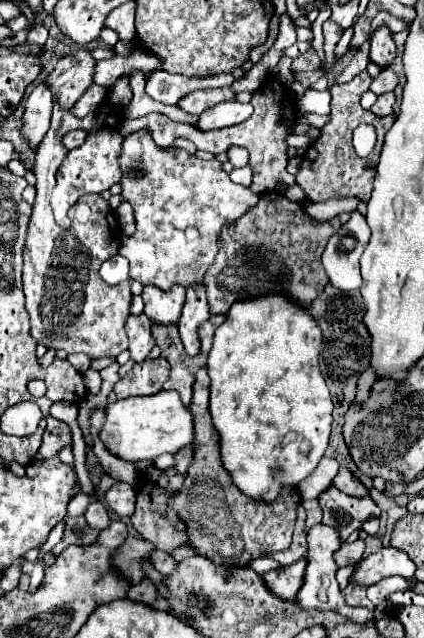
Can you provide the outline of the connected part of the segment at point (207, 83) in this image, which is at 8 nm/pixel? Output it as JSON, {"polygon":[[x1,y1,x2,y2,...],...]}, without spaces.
{"polygon":[[157,71,149,77,145,91,149,97,155,101,161,101,165,105,177,105,177,101,191,91,197,89,207,89,207,87,227,87,235,81,233,75,219,73,215,77,205,77,205,79,189,79,185,75,171,75,165,71]]}

